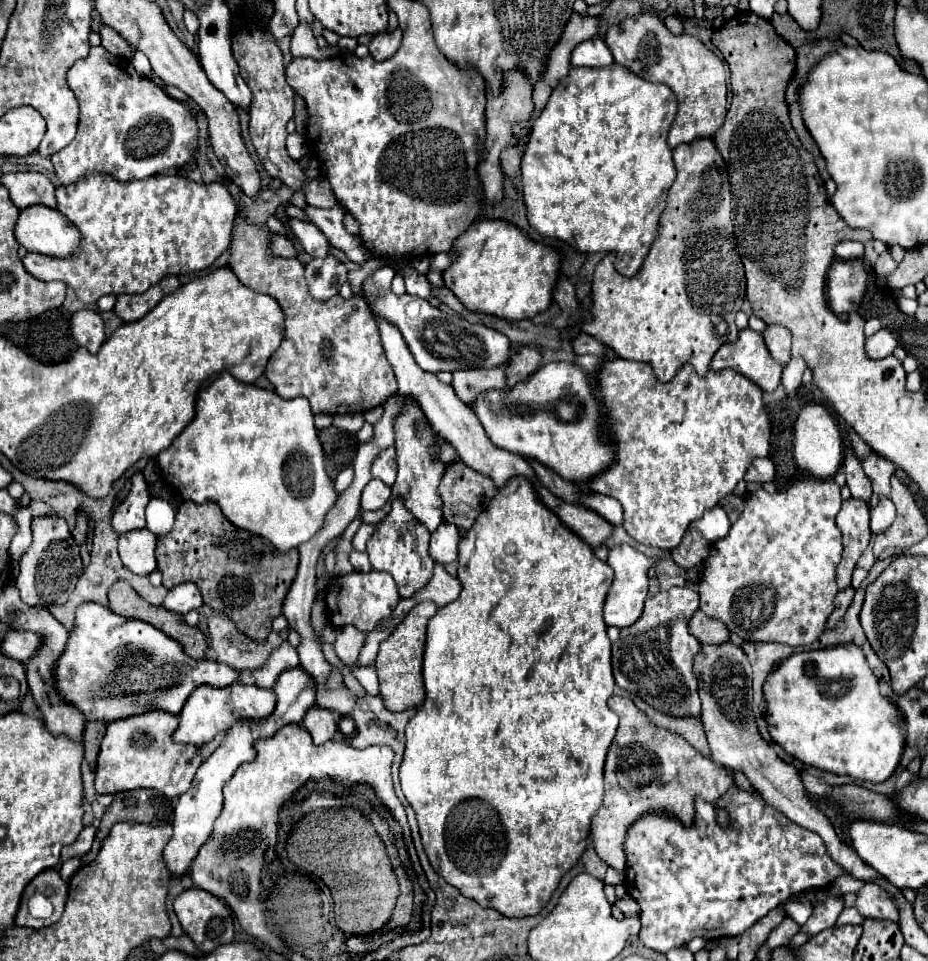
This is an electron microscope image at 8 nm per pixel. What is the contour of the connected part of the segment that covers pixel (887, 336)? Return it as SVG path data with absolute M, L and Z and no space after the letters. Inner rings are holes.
M881 328L879 332L875 332L873 336L869 336L869 338L865 340L867 356L873 358L873 360L891 356L895 348L897 348L897 340L895 340L893 334L891 334L889 330L885 330L885 328Z

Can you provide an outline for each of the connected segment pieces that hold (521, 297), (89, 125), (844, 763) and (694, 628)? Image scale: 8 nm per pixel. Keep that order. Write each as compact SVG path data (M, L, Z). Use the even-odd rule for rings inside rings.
M477 220L473 226L469 226L455 242L453 246L457 260L449 266L449 270L443 272L443 280L449 290L453 290L455 284L455 296L457 300L471 312L483 312L491 314L503 320L525 320L533 318L535 314L547 310L553 302L553 282L557 282L561 272L561 252L531 240L521 228L507 220Z
M103 46L91 48L85 58L77 60L69 68L67 84L79 102L81 116L73 142L51 156L55 174L61 184L77 182L89 172L111 174L117 180L143 180L167 168L181 168L197 156L199 126L195 116L181 102L167 96L167 92L157 82L139 76L127 58L113 56Z
M855 644L793 654L765 682L771 738L793 758L839 776L885 782L893 776L905 750L903 716L879 692L879 682L865 654Z
M701 610L695 612L695 616L689 622L689 632L697 636L703 644L721 644L729 642L729 630L723 622L705 616Z

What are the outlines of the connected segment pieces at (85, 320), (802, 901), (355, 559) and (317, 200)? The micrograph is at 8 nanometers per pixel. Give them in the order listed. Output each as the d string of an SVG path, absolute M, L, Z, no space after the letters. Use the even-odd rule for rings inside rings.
M79 310L71 316L71 336L77 346L87 348L89 352L97 352L105 340L103 318L93 310Z
M797 896L797 898L789 898L787 902L783 902L783 910L788 917L799 925L803 925L812 915L813 906L805 896Z
M351 552L349 554L349 562L353 564L355 570L359 572L369 572L371 570L371 564L369 564L369 558L365 552Z
M325 178L309 180L309 184L305 186L305 200L307 204L317 206L317 208L333 208L337 204L331 192L331 186L329 182L325 182Z

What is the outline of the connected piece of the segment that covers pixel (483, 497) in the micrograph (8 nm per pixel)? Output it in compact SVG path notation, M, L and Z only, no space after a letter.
M463 462L451 464L439 486L445 522L451 522L461 530L469 530L479 512L487 508L495 490L497 488L491 478L471 470Z

